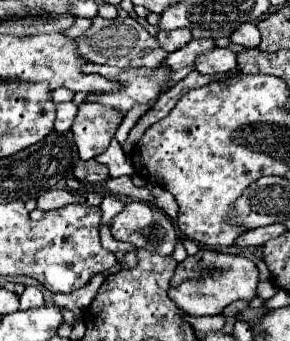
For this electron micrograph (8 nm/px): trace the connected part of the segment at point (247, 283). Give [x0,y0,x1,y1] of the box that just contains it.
[169,250,259,316]

